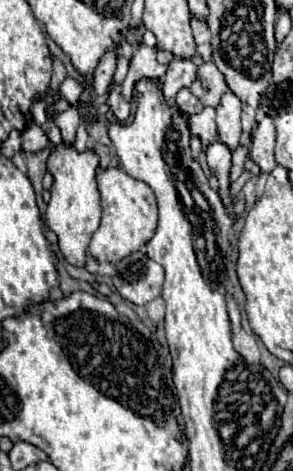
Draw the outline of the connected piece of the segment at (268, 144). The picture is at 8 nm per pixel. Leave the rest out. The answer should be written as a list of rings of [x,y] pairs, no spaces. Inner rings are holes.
[[[261,117],[257,129],[253,129],[251,133],[251,153],[249,157],[261,167],[263,173],[269,173],[277,167],[275,157],[273,157],[273,149],[275,149],[275,127],[273,121],[269,117]]]

